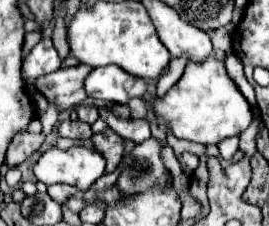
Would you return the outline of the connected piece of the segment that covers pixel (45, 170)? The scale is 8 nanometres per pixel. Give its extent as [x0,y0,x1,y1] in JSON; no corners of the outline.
[34,146,104,190]

